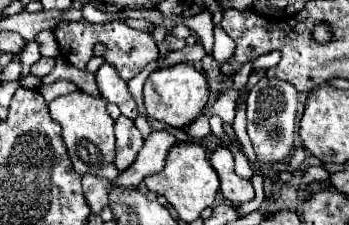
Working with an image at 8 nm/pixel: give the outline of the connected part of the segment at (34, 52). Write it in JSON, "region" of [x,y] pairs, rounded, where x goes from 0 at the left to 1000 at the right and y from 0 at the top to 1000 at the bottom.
{"region":[[[97,178],[83,182],[54,240],[54,258],[63,276],[63,338],[77,338],[86,324],[86,293],[117,258],[112,200]]]}

